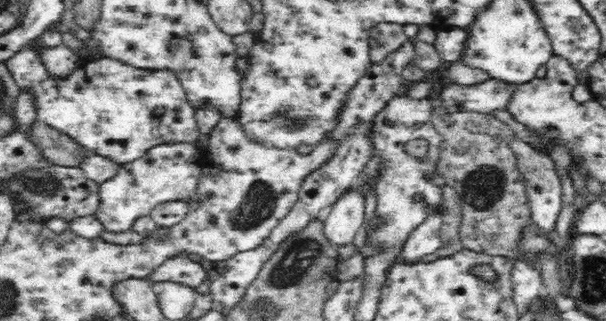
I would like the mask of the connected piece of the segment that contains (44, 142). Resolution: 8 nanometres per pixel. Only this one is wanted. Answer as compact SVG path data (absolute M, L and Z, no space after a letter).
M36 122L31 129L32 142L42 151L42 154L52 163L59 166L78 168L92 155L82 145L68 135L60 135L54 129Z

